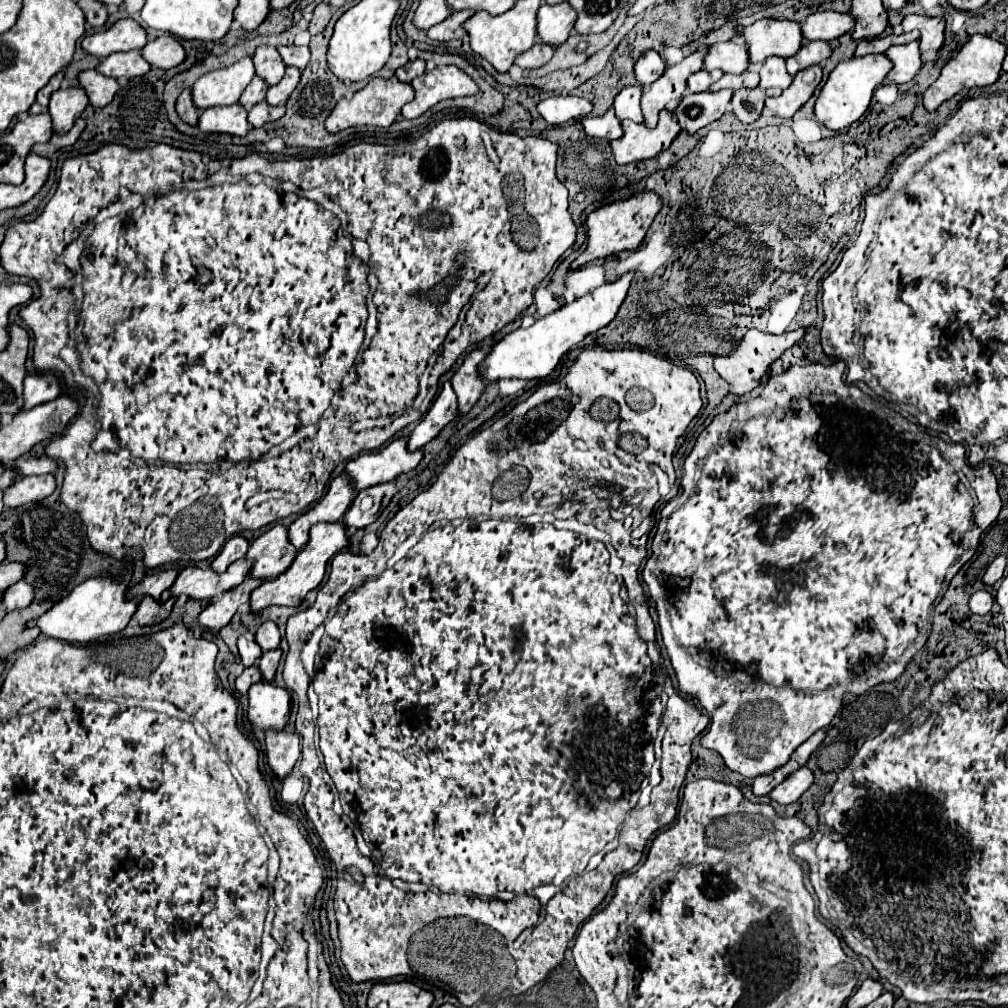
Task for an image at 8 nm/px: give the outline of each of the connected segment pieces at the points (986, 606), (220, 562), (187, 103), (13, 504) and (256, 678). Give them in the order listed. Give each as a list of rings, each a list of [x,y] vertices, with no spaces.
[[[979,590],[969,600],[969,608],[973,614],[987,614],[991,612],[991,606],[993,606],[993,596],[989,590]]]
[[[233,536],[225,546],[223,550],[217,554],[217,558],[211,562],[211,568],[215,572],[225,572],[229,564],[233,564],[235,560],[241,560],[245,558],[247,554],[247,548],[249,548],[249,542],[243,538],[243,536]]]
[[[185,88],[185,90],[181,92],[181,96],[179,96],[179,100],[177,100],[177,112],[179,112],[179,116],[181,116],[187,124],[191,124],[191,126],[197,124],[197,120],[199,120],[199,110],[197,110],[197,106],[193,104],[191,88]]]
[[[45,474],[45,476],[29,476],[29,478],[17,478],[3,496],[3,504],[7,508],[17,508],[29,502],[37,502],[43,500],[47,496],[51,496],[51,492],[55,490],[55,478],[53,474]]]
[[[253,664],[251,668],[245,668],[245,670],[243,670],[243,674],[237,678],[235,686],[237,686],[237,692],[239,692],[241,696],[245,696],[247,690],[249,690],[253,684],[257,684],[257,682],[261,682],[261,672],[257,670],[257,664]]]

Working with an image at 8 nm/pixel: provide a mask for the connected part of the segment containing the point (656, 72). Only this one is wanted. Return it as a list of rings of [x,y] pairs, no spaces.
[[[655,50],[645,52],[637,62],[635,62],[635,78],[641,86],[653,84],[661,74],[665,72],[665,64],[661,56]]]

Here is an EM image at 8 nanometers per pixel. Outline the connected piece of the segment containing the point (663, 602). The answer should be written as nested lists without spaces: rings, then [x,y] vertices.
[[[843,360],[829,366],[821,362],[805,366],[793,364],[781,374],[771,376],[757,398],[737,402],[727,412],[717,414],[699,434],[691,454],[685,458],[681,476],[683,490],[661,510],[657,534],[651,544],[653,554],[643,568],[643,582],[649,588],[649,600],[659,614],[663,644],[671,658],[671,666],[675,668],[679,690],[697,700],[711,716],[701,746],[719,752],[725,766],[745,778],[757,778],[787,764],[791,752],[801,742],[831,724],[843,706],[845,694],[859,696],[877,684],[897,680],[905,672],[911,658],[927,642],[927,634],[931,632],[931,612],[937,597],[944,595],[959,568],[975,554],[981,534],[995,522],[1001,510],[1001,496],[997,492],[999,484],[991,466],[971,468],[962,444],[947,443],[929,435],[891,406],[871,398],[853,384],[847,384],[843,378],[845,366]]]

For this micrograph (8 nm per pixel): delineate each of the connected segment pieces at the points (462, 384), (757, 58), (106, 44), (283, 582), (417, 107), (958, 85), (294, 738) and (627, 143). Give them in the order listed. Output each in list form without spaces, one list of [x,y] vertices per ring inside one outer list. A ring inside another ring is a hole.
[[[479,350],[469,352],[463,358],[463,364],[451,376],[451,384],[457,394],[457,402],[459,402],[459,416],[465,416],[473,408],[473,404],[477,402],[477,398],[481,396],[485,388],[485,382],[477,378],[477,366],[481,364],[483,358],[485,356]]]
[[[759,20],[753,26],[737,26],[737,34],[747,44],[749,64],[761,64],[769,56],[789,58],[801,48],[803,36],[799,22]]]
[[[121,18],[113,26],[85,36],[81,46],[87,54],[97,58],[107,58],[113,52],[127,52],[143,48],[147,44],[145,28],[133,18]]]
[[[329,522],[329,524],[317,524],[313,526],[311,530],[311,540],[309,544],[305,546],[305,550],[301,550],[297,554],[297,558],[293,560],[293,564],[283,572],[279,574],[277,578],[273,580],[265,580],[259,588],[255,588],[251,592],[251,612],[259,612],[267,606],[299,606],[305,598],[305,594],[313,588],[317,588],[321,582],[323,582],[323,576],[325,576],[325,566],[327,566],[327,560],[331,556],[335,556],[339,550],[343,550],[347,546],[347,530],[341,522]]]
[[[455,64],[437,66],[435,70],[417,76],[411,84],[415,88],[415,98],[401,112],[407,120],[419,118],[423,112],[433,108],[441,100],[457,96],[475,96],[479,92],[479,86],[473,82],[473,78]]]
[[[975,34],[961,50],[955,58],[951,58],[943,70],[941,76],[927,88],[925,96],[923,96],[923,104],[929,112],[937,110],[945,100],[953,98],[957,92],[965,90],[965,88],[973,88],[973,86],[989,86],[999,78],[1001,72],[1001,64],[1003,58],[1007,54],[1007,48],[1003,42],[991,38],[991,36],[983,36],[983,34]]]
[[[265,732],[265,746],[267,746],[267,762],[273,774],[283,780],[291,774],[295,762],[301,756],[301,738],[295,732]]]
[[[661,110],[659,124],[653,130],[629,120],[623,120],[621,126],[623,126],[623,136],[617,140],[611,140],[611,150],[615,154],[617,164],[655,158],[659,152],[671,146],[673,138],[681,130],[679,122],[675,122],[671,112],[667,110]]]

